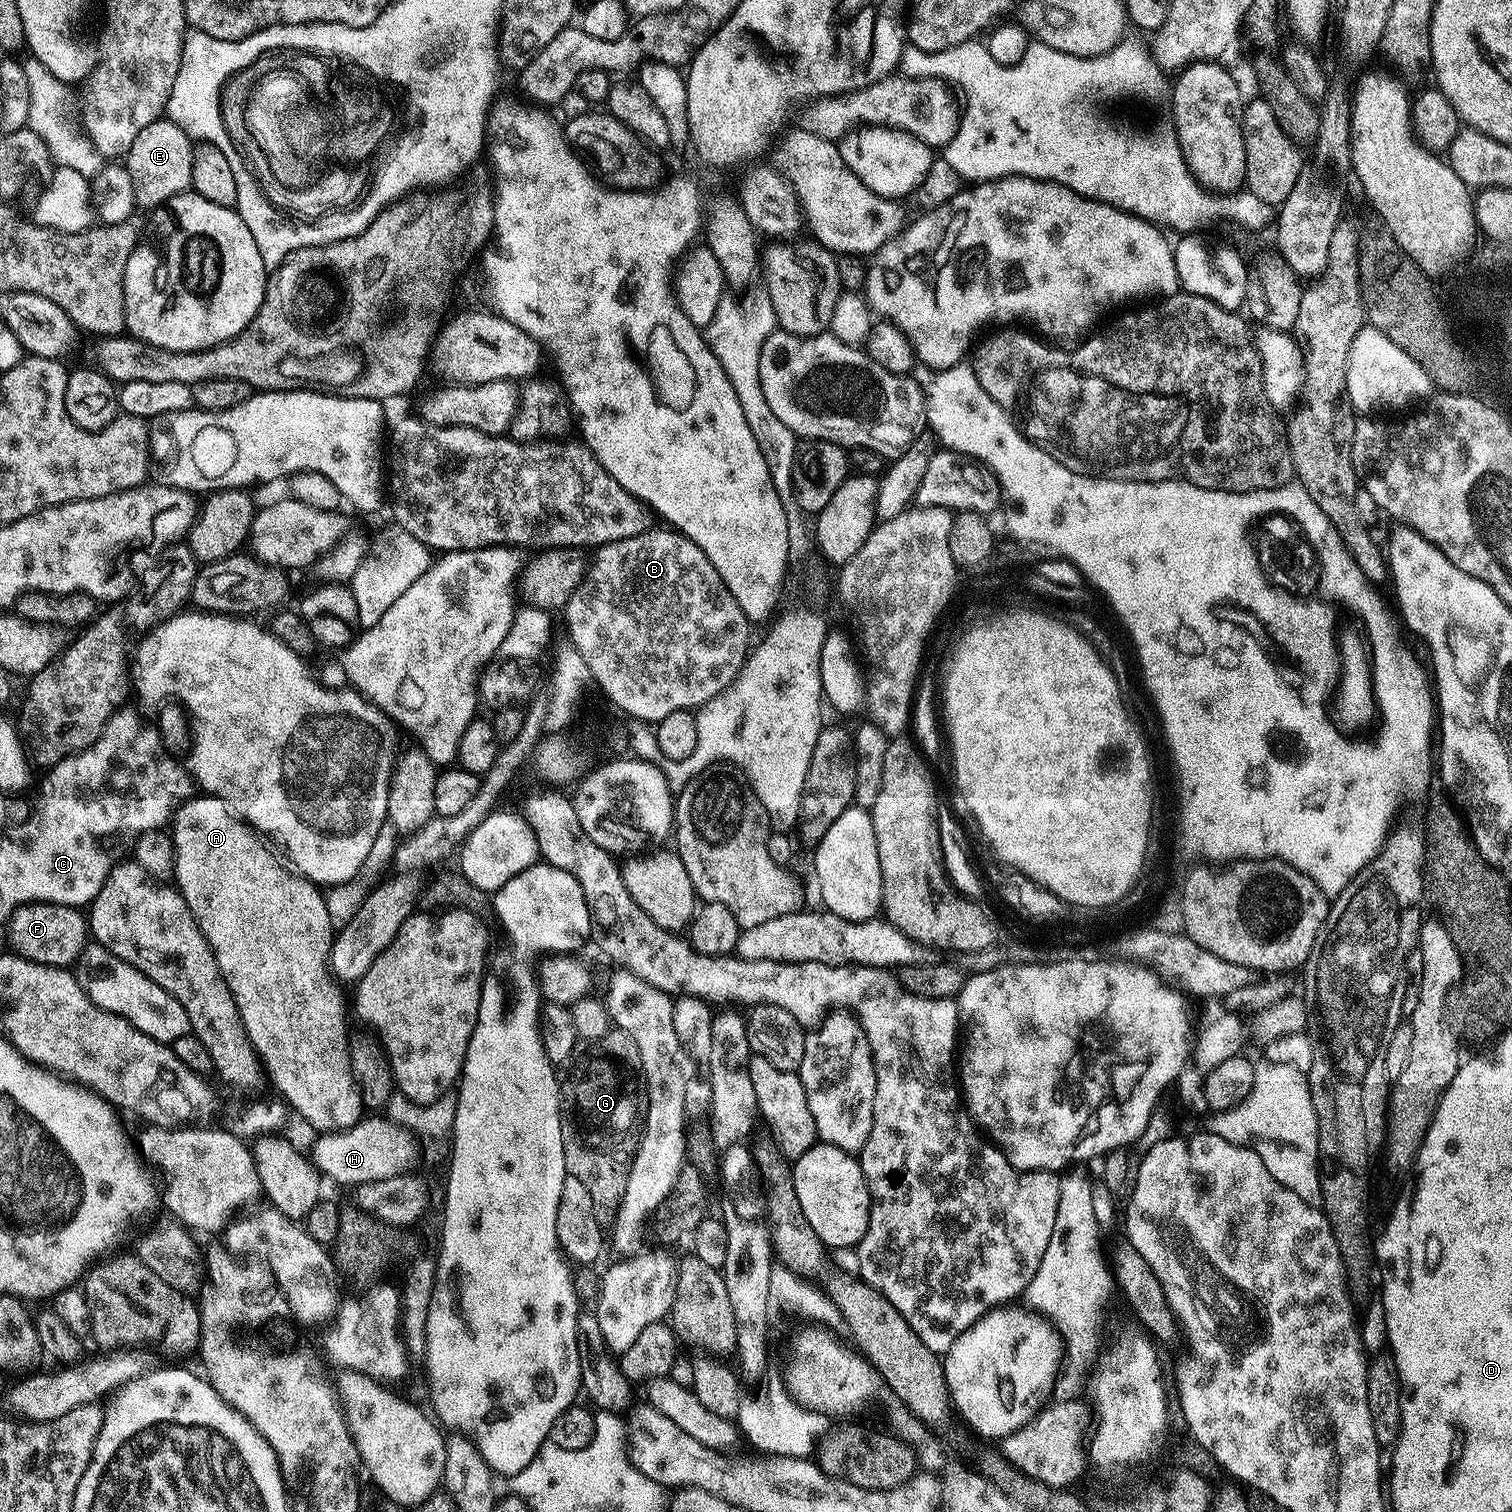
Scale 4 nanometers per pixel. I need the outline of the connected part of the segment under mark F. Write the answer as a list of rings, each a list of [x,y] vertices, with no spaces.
[[[28,903],[14,909],[8,917],[6,934],[8,934],[9,942],[12,943],[11,951],[15,955],[24,956],[39,964],[49,964],[55,968],[68,968],[75,960],[77,963],[90,940],[89,921],[79,907],[50,903]]]

